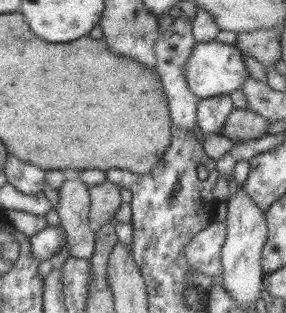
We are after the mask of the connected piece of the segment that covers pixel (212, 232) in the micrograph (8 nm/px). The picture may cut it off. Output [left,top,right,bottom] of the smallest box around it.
[184,222,226,275]

